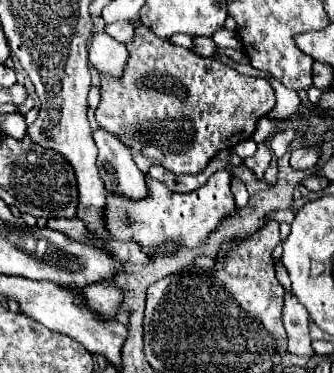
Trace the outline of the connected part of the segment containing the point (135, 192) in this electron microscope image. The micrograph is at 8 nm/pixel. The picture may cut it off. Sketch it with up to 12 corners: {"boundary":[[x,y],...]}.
{"boundary":[[103,128],[93,132],[99,176],[109,192],[147,196],[131,150]]}

